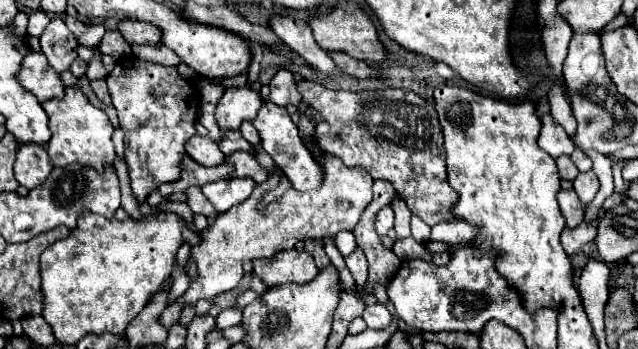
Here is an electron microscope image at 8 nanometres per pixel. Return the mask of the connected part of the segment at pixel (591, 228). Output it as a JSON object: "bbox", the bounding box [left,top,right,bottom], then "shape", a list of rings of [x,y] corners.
{"bbox":[560,209,606,256],"shape":[[[600,209],[598,218],[587,223],[583,221],[577,227],[570,229],[565,227],[561,233],[560,241],[563,249],[568,256],[575,255],[581,251],[581,248],[590,241],[593,241],[597,235],[597,226],[600,219],[606,213],[603,209]]]}

